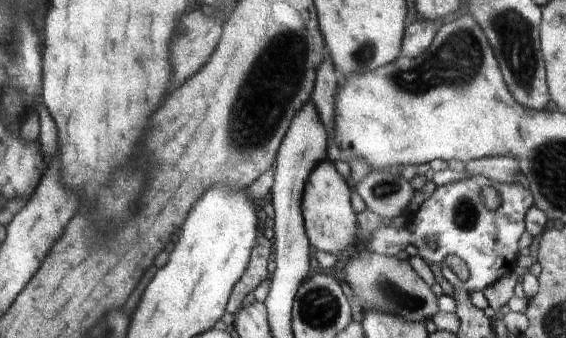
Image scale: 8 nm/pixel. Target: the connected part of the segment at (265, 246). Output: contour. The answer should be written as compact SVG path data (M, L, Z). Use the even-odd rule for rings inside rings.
M265 232L257 239L257 246L253 249L249 268L241 280L234 286L233 294L230 294L226 311L233 314L233 316L236 314L236 306L240 306L244 296L248 296L260 282L264 282L270 276L268 262L270 262L270 256L272 256L272 244L268 240L268 235L268 232Z

